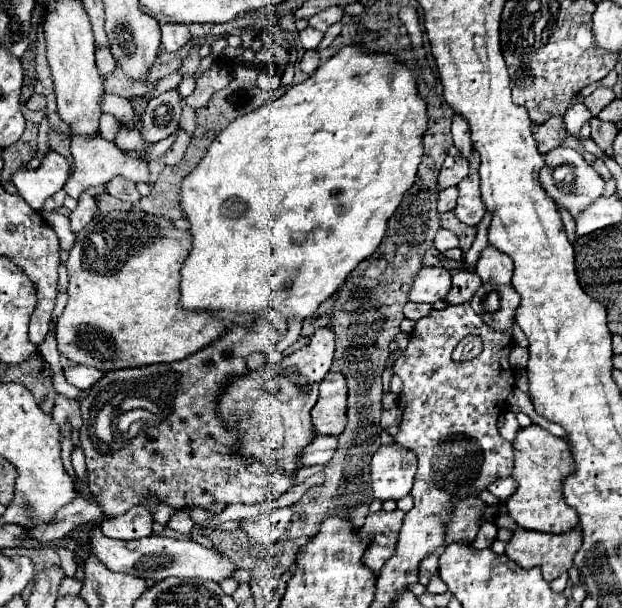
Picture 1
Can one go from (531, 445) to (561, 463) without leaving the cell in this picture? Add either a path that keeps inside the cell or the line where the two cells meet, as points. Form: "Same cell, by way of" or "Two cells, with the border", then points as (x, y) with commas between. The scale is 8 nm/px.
Same cell, by way of (549, 448)

